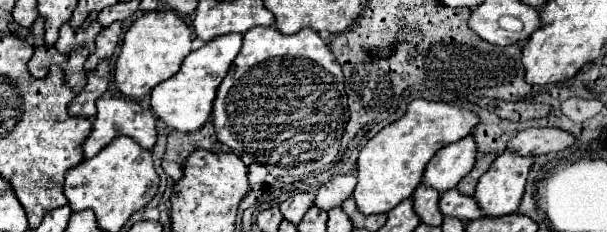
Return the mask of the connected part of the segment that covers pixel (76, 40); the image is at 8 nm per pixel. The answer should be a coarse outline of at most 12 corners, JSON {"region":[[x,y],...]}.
{"region":[[68,23],[60,27],[54,45],[58,53],[68,55],[84,45],[78,31]]}

